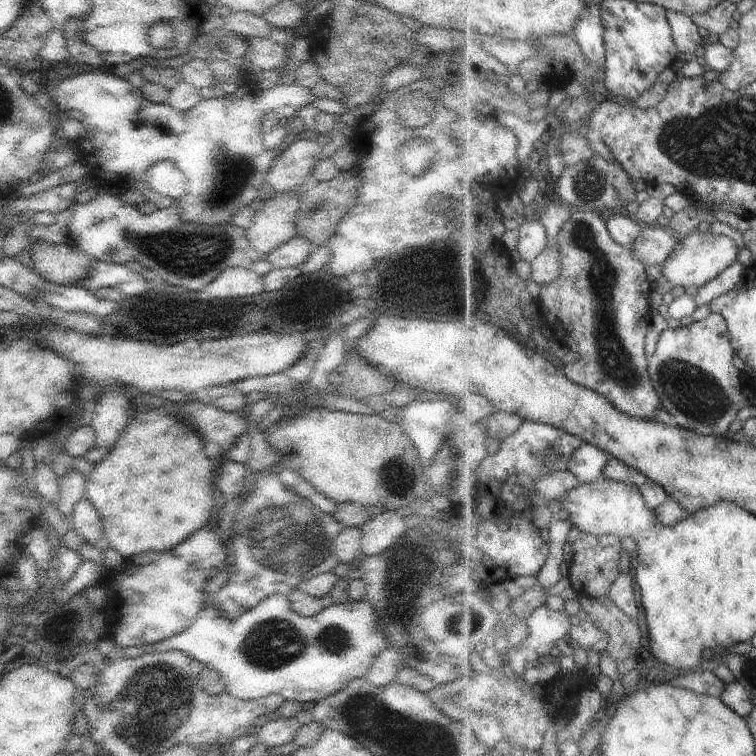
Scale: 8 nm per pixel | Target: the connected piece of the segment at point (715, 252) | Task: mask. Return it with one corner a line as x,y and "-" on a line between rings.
709,231
707,233
694,232
691,236
680,240
674,254
664,262
662,266
663,277
674,287
703,287
736,263
740,251
738,242
730,236
712,234

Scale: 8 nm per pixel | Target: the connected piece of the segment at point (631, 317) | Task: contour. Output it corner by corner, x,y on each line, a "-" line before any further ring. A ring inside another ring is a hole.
593,210
574,211
559,236
563,254
562,274
554,282
541,285
537,302
539,306
544,306
554,332
570,345
572,357
563,367
570,380
603,394
610,404
615,404
628,416
658,421
656,412
664,404
650,376
651,360
646,354
646,336
653,317
652,291
656,284
650,281
646,264
634,256
633,247
624,246
612,238
607,219

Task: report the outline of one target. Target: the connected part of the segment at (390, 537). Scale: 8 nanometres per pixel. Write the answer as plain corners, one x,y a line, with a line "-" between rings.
386,509
366,520
366,524
360,528
362,557
382,554
406,534
405,513

